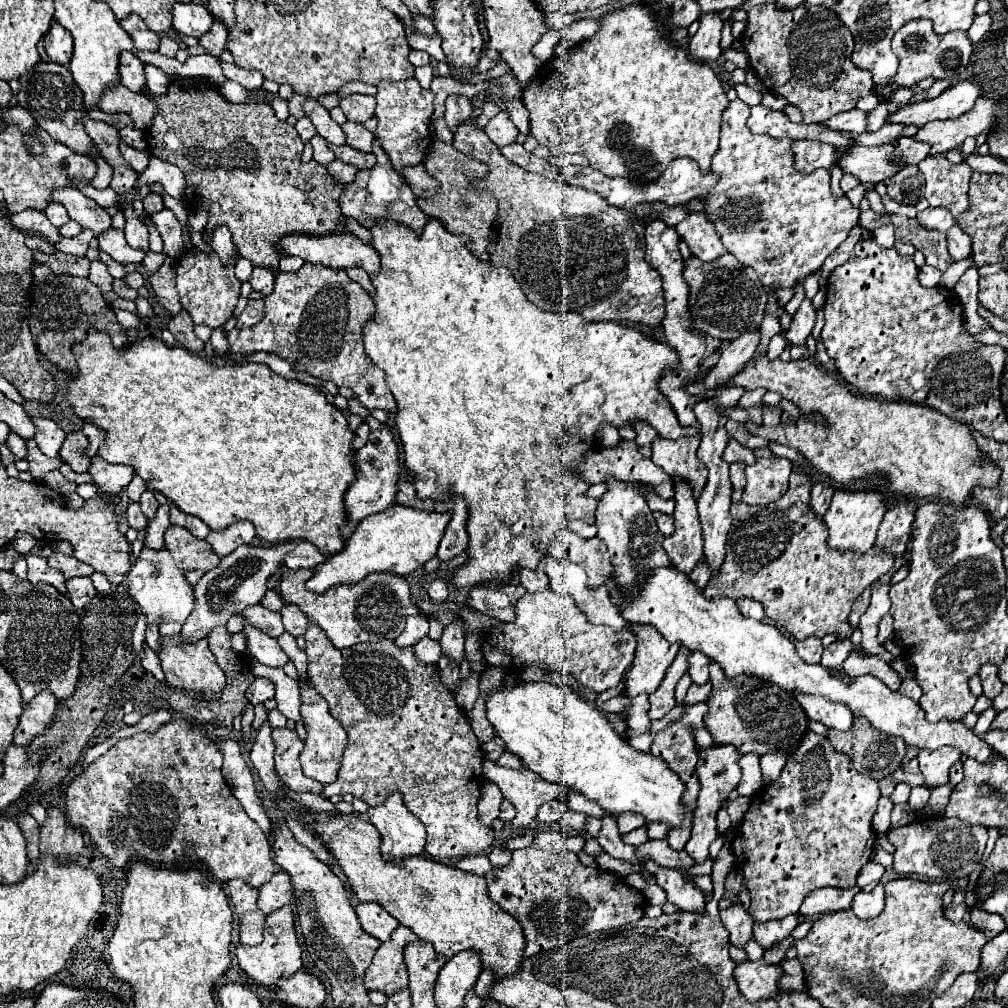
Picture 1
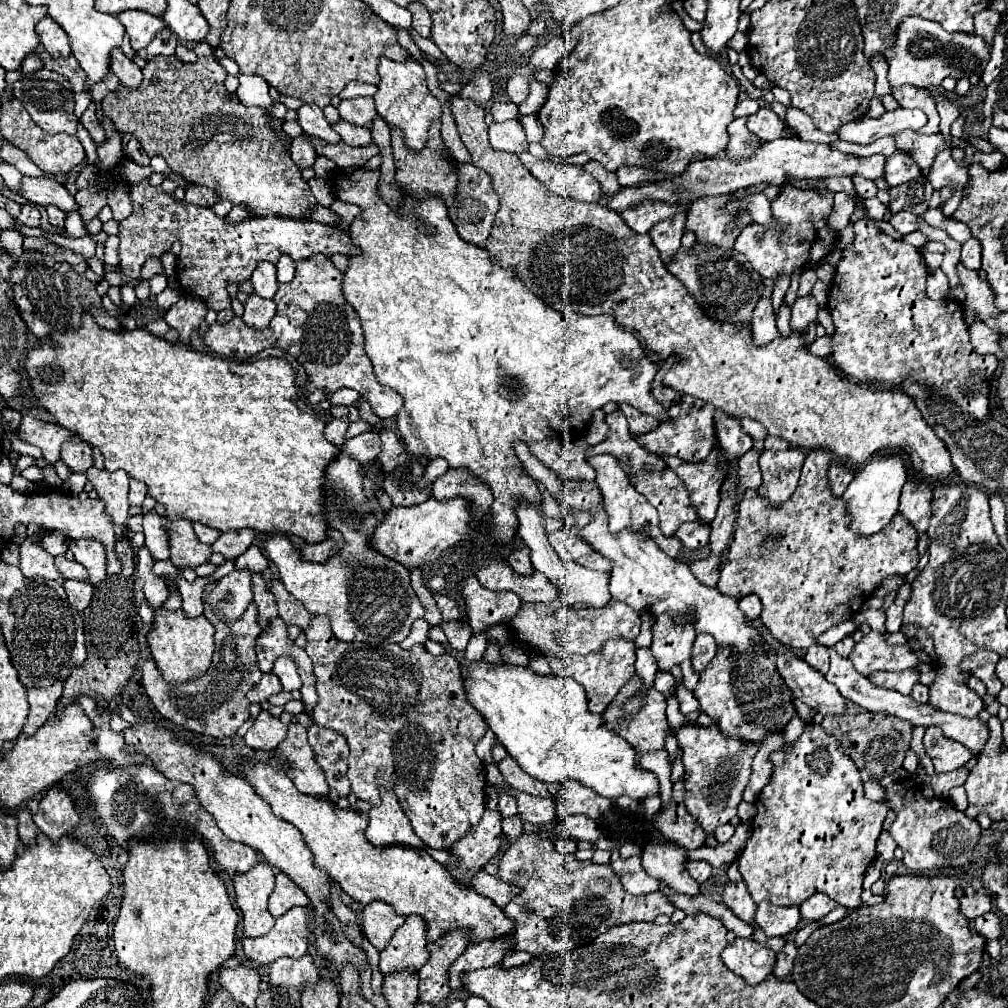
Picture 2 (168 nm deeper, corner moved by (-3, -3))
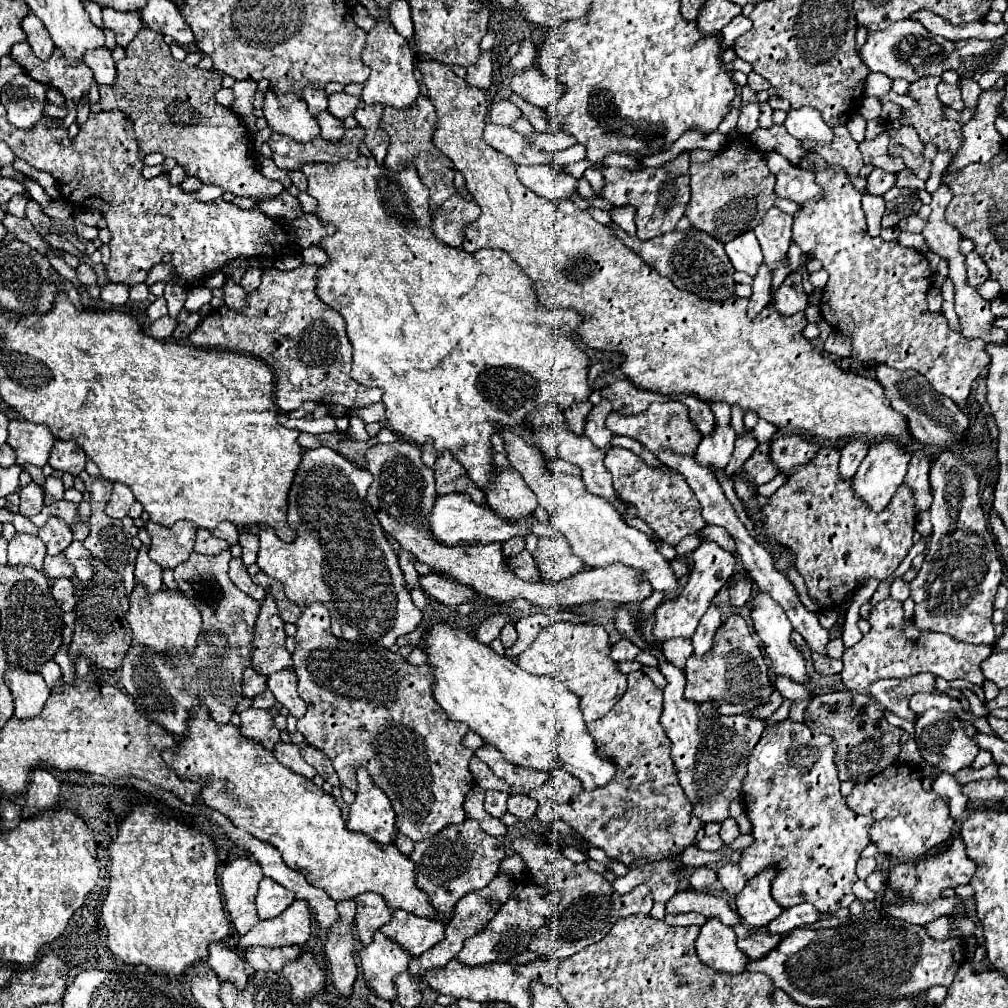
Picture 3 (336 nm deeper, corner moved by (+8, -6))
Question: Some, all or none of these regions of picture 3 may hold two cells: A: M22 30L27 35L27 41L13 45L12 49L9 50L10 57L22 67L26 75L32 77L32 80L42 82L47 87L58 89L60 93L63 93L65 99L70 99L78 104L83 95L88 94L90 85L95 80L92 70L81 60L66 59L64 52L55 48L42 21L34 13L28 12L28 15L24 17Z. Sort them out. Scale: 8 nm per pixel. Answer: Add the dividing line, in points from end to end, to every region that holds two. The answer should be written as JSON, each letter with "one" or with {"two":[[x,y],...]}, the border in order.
{"A":{"two":[[27,41],[30,48],[43,59],[46,59],[55,48]]}}

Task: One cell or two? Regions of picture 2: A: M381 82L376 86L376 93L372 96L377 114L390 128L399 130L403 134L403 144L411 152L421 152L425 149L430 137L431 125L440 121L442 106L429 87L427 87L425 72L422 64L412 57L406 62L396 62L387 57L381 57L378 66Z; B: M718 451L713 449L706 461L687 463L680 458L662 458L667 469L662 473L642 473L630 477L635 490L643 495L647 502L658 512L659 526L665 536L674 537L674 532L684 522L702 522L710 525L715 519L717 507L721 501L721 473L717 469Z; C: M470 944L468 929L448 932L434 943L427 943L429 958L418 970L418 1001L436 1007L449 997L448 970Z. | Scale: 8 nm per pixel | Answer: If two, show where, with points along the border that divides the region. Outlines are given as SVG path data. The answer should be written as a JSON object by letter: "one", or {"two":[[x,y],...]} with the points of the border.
{"A":"one","B":{"two":[[667,467],[682,481],[686,488],[696,520]]},"C":"one"}

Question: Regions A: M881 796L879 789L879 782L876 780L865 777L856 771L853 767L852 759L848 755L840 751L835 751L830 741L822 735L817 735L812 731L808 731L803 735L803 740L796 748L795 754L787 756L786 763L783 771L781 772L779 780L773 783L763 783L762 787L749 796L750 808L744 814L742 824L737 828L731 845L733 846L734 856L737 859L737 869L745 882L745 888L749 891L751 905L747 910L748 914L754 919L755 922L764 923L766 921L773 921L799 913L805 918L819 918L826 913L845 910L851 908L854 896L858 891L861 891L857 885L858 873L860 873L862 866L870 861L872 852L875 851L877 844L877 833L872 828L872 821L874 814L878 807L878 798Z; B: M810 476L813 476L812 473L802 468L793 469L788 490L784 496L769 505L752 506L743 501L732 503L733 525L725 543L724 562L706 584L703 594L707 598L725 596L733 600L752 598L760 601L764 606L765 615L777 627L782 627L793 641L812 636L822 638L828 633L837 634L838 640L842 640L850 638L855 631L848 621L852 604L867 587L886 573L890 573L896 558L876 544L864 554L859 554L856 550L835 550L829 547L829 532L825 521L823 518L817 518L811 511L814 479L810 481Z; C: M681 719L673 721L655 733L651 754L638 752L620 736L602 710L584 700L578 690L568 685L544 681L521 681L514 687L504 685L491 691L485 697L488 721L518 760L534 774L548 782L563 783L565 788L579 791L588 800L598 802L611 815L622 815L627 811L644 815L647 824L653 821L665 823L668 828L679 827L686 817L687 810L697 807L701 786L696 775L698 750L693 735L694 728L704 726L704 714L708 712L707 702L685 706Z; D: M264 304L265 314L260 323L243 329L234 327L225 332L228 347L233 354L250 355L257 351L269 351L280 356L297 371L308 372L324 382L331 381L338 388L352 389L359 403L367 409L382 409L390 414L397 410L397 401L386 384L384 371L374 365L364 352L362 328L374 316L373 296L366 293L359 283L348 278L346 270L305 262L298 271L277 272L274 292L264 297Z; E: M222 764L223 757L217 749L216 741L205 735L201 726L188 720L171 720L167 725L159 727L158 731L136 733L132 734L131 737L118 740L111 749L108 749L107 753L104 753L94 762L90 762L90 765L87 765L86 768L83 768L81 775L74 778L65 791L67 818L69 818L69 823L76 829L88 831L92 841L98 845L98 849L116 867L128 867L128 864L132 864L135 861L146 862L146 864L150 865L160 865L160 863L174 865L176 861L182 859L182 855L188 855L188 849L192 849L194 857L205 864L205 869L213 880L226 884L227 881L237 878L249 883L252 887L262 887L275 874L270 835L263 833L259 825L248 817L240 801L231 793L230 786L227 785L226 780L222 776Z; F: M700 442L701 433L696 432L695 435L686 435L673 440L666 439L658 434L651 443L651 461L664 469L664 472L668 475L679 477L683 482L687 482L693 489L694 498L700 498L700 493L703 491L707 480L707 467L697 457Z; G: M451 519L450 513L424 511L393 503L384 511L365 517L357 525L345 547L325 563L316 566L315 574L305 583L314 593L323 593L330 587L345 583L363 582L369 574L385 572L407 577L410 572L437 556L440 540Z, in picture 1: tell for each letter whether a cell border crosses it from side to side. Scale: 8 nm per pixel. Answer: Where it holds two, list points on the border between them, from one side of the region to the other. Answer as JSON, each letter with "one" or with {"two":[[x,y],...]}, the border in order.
{"A":{"two":[[855,886],[847,888],[831,886],[816,888],[803,899],[798,909],[799,912]]},"B":"one","C":{"two":[[650,754],[661,758],[683,783],[682,804],[687,809]]},"D":"one","E":"one","F":"one","G":"one"}

